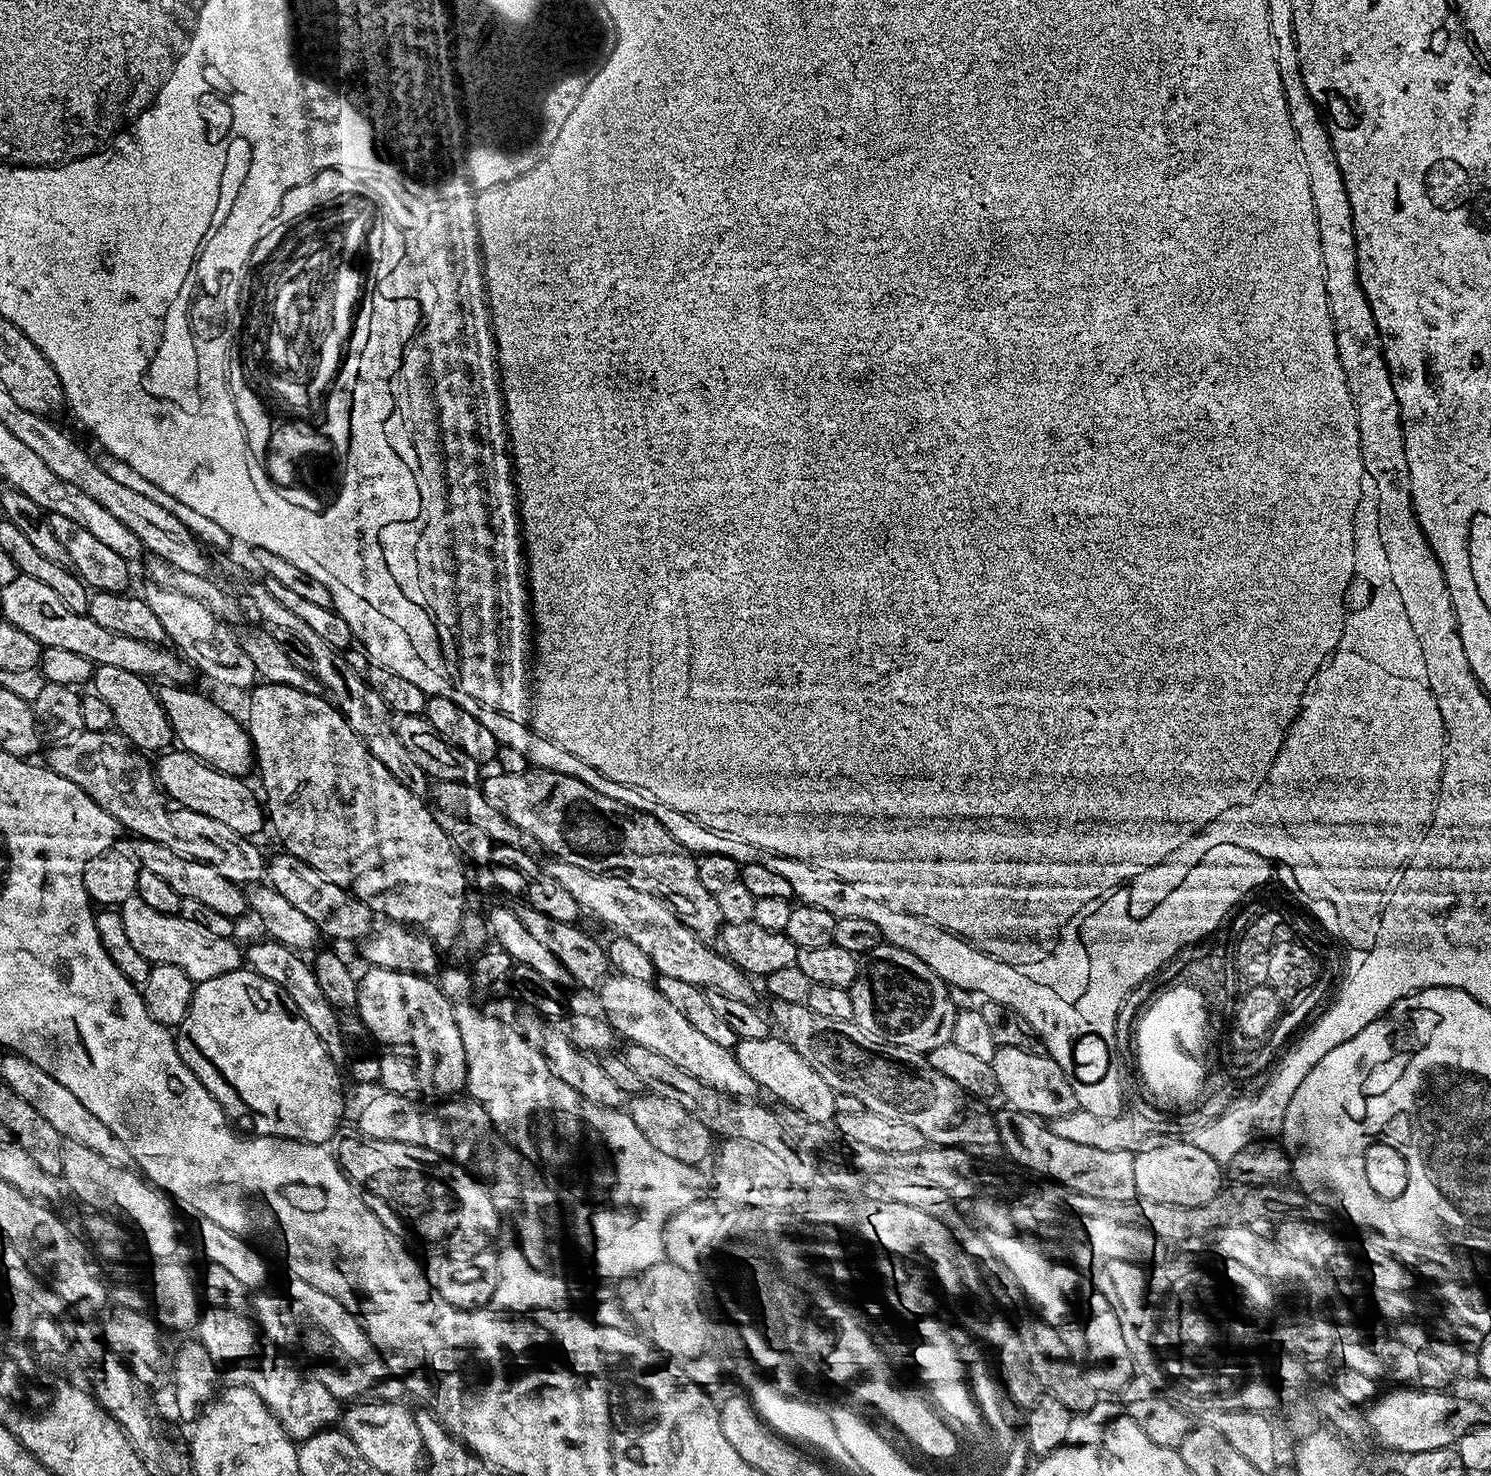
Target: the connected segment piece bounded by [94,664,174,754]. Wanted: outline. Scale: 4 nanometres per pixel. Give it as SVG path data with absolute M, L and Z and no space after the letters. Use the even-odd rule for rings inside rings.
M101 664L94 672L95 684L95 695L100 696L111 706L115 727L123 732L137 749L153 754L152 752L159 753L167 749L171 745L168 744L171 740L173 743L174 725L168 710L160 703L160 697L154 688L152 692L151 686L148 685L151 683L145 677L134 674L130 670L122 670L118 666Z

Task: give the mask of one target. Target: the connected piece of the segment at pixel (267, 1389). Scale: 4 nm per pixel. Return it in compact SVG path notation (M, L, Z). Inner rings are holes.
M268 1356L260 1364L260 1381L254 1387L267 1400L269 1407L279 1417L289 1436L297 1442L309 1440L313 1434L327 1429L341 1419L341 1401L322 1381L319 1375L307 1376L300 1368L287 1364L282 1357Z

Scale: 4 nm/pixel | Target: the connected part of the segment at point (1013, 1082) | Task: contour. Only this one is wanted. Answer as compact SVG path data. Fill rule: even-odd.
M1018 1046L997 1047L991 1066L999 1095L1008 1099L1005 1100L1007 1107L1048 1120L1077 1111L1074 1086L1070 1086L1062 1066L1058 1066L1051 1056L1037 1052L1032 1048Z

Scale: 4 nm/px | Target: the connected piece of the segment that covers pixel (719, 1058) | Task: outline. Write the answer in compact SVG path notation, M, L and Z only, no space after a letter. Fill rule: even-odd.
M612 974L599 985L598 991L600 1004L604 1007L603 1015L614 1022L615 1031L623 1039L625 1036L625 1041L641 1044L663 1054L670 1058L670 1062L674 1062L674 1066L682 1066L682 1070L694 1074L694 1078L731 1096L752 1098L757 1095L756 1082L740 1065L735 1051L726 1046L718 1046L718 1042L706 1038L706 1034L690 1026L682 1010L678 1010L674 1002L667 1000L655 983Z

